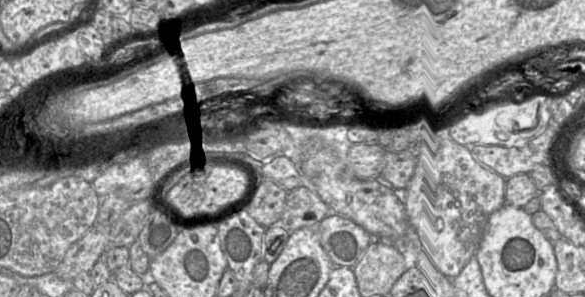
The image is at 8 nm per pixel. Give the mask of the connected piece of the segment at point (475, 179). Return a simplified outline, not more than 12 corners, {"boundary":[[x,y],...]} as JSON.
{"boundary":[[419,145],[405,209],[447,278],[475,256],[505,178],[469,146]]}

